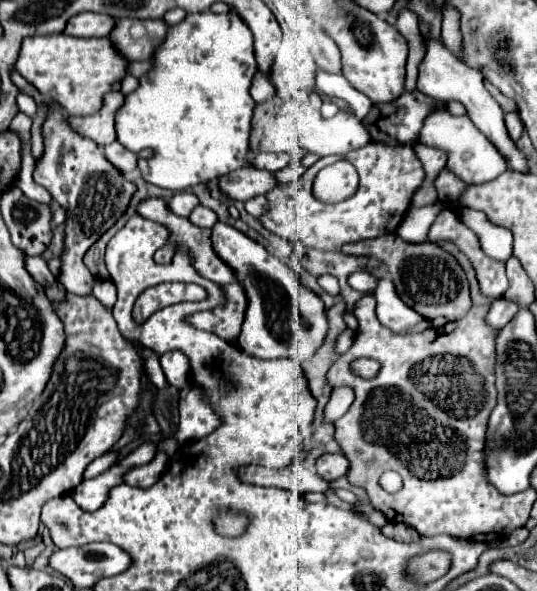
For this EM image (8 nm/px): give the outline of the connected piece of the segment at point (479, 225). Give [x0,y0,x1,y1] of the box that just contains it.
[460,208,513,261]

